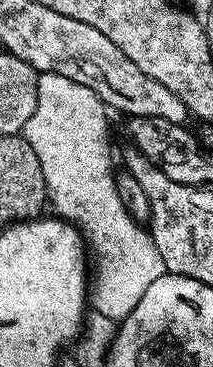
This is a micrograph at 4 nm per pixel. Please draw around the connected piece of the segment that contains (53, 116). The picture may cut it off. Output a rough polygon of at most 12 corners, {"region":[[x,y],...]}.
{"region":[[40,73],[22,136],[94,258],[91,308],[127,319],[166,270],[118,195],[108,106]]}

